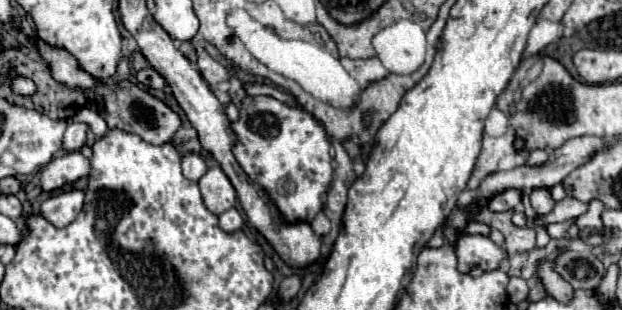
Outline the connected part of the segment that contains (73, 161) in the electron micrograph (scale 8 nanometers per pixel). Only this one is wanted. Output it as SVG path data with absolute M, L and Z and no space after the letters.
M66 152L48 162L48 166L40 174L40 186L44 192L60 190L66 184L76 182L78 178L88 176L90 162L80 152Z

